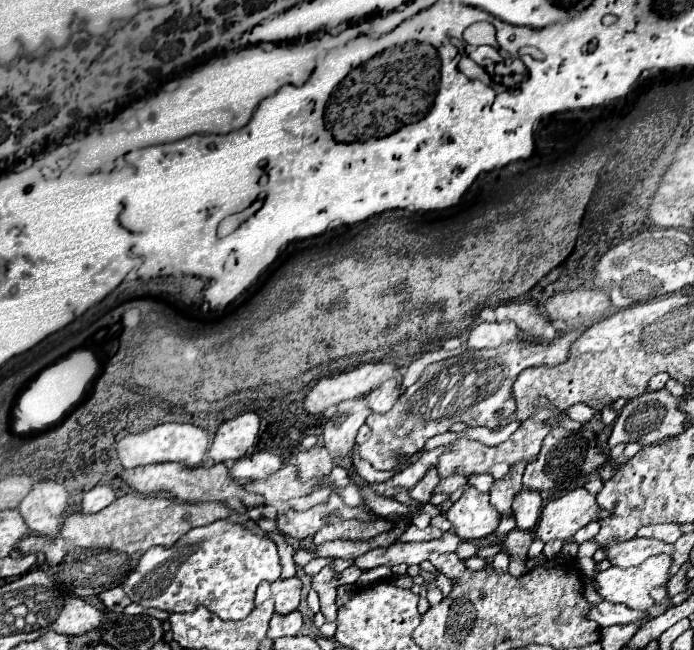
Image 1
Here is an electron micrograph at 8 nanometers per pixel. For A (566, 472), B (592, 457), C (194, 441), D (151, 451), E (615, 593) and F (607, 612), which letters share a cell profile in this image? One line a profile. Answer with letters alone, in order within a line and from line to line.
A B
C D
E
F

